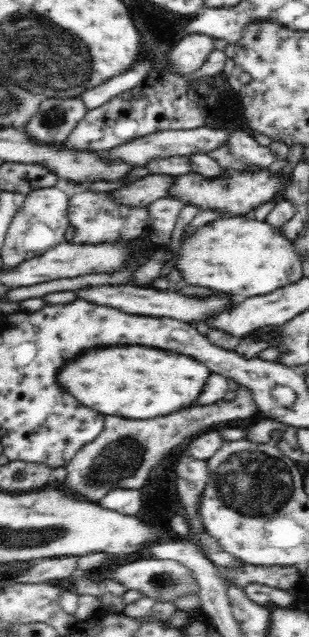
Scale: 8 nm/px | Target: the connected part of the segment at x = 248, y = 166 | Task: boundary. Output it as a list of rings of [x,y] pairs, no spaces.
[[[242,130],[231,131],[224,144],[206,154],[224,170],[234,171],[265,169],[277,160],[276,155],[267,146],[261,146],[254,136]]]

